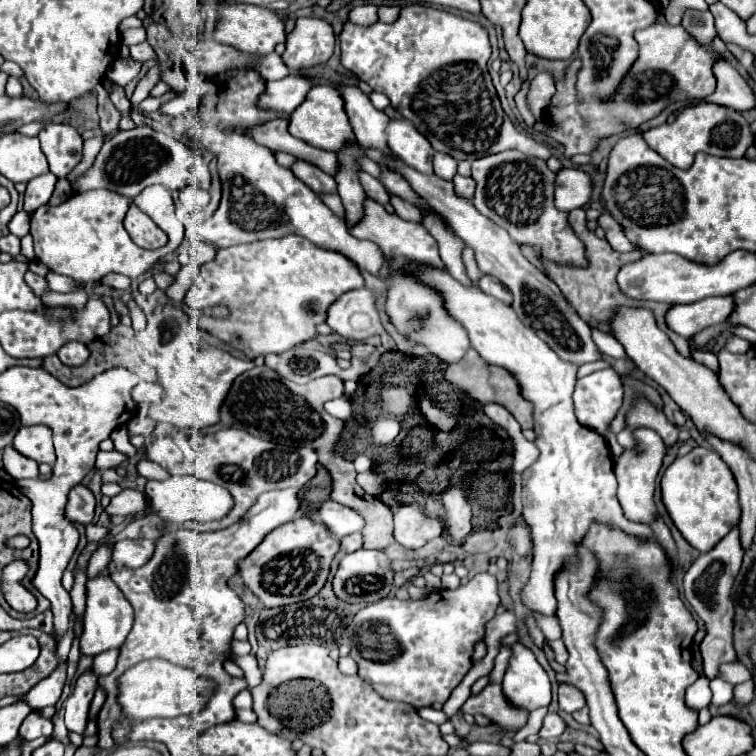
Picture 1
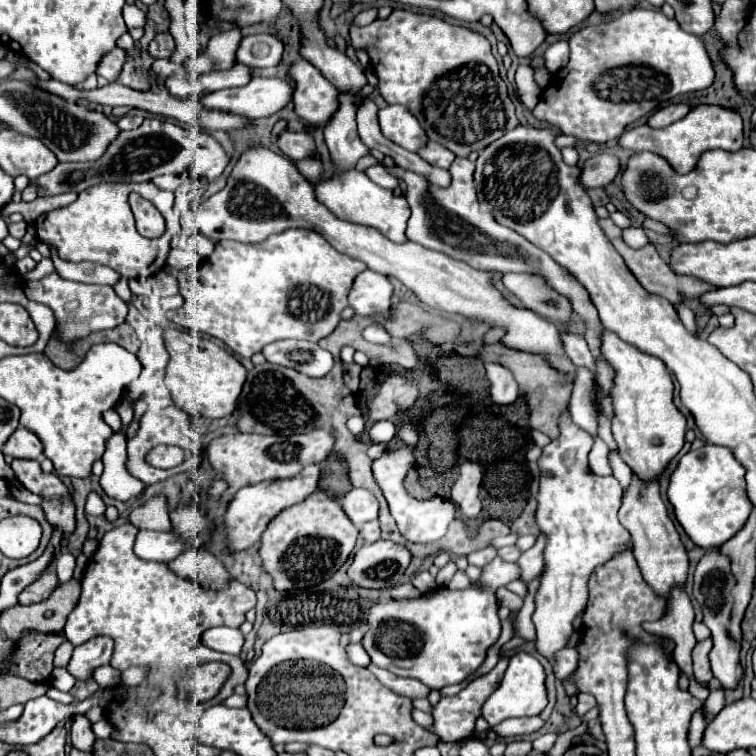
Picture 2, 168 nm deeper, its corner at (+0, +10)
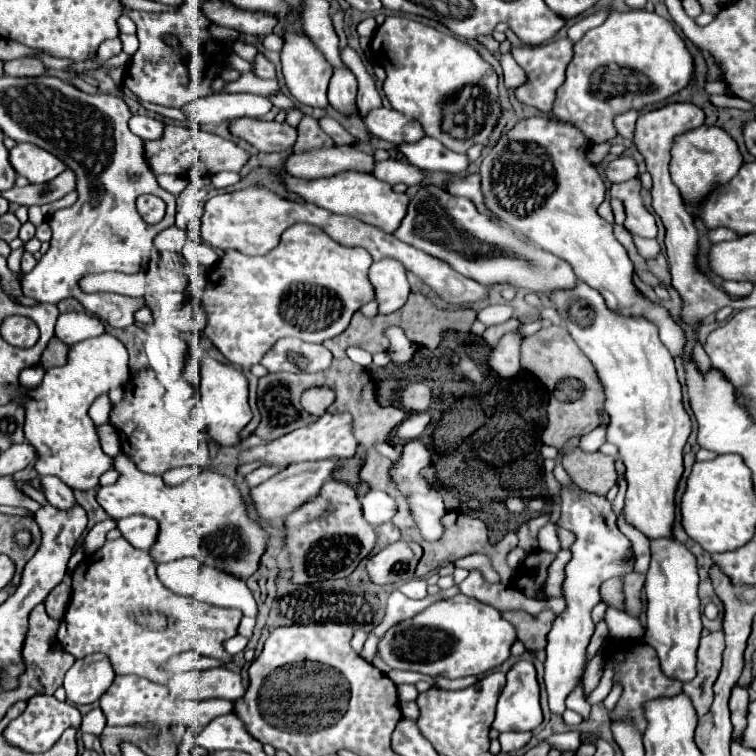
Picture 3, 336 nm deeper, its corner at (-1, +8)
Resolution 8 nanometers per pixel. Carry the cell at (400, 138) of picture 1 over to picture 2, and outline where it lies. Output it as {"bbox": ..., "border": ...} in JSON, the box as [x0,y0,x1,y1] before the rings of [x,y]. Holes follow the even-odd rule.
{"bbox":[378,106,428,152],"border":[[[386,106],[378,112],[378,122],[382,134],[404,150],[418,152],[424,144],[428,144],[428,136],[420,122],[404,106]]]}

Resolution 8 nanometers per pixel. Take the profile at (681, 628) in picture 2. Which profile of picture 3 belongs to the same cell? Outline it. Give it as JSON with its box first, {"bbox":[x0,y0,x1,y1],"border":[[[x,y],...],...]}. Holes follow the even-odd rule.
{"bbox":[604,608,645,641],"border":[[[607,608],[604,620],[609,626],[609,635],[614,639],[634,641],[639,640],[645,634],[645,630],[637,618],[615,608]]]}

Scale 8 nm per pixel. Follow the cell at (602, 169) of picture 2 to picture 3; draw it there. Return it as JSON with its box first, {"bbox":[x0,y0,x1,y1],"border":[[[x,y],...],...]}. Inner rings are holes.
{"bbox":[605,156,639,182],"border":[[[619,156],[617,160],[613,160],[607,168],[605,168],[605,176],[611,182],[627,182],[631,178],[639,176],[639,168],[637,162],[629,156]]]}

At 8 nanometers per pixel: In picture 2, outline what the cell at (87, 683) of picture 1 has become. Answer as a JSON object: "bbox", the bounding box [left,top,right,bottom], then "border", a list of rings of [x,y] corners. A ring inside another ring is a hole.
{"bbox":[70,714,96,752],"border":[[[76,714],[76,718],[72,718],[70,740],[72,740],[72,746],[78,748],[78,750],[84,750],[84,752],[92,750],[92,744],[96,740],[96,736],[92,732],[90,720],[84,714]]]}

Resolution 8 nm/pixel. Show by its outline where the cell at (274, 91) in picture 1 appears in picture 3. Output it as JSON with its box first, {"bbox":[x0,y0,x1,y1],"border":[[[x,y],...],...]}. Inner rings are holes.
{"bbox":[181,94,271,126],"border":[[[211,94],[185,104],[181,110],[197,126],[221,124],[233,118],[261,118],[271,110],[271,102],[257,94]]]}

